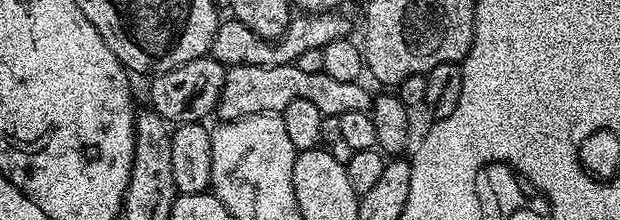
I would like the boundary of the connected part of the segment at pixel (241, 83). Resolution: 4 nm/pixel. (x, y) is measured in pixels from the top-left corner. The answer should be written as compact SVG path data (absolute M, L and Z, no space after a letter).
M238 65L224 72L224 84L220 99L216 103L215 114L223 122L229 123L242 117L263 115L265 113L283 113L286 105L295 99L311 101L323 115L341 115L342 113L371 112L373 92L363 87L363 82L343 83L334 81L326 72L302 73L295 65Z

